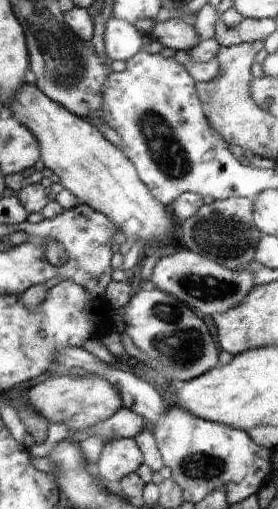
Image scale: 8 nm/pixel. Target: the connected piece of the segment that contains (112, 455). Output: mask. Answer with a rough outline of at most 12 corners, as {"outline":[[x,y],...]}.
{"outline":[[134,438],[107,440],[94,470],[117,482],[144,463]]}

